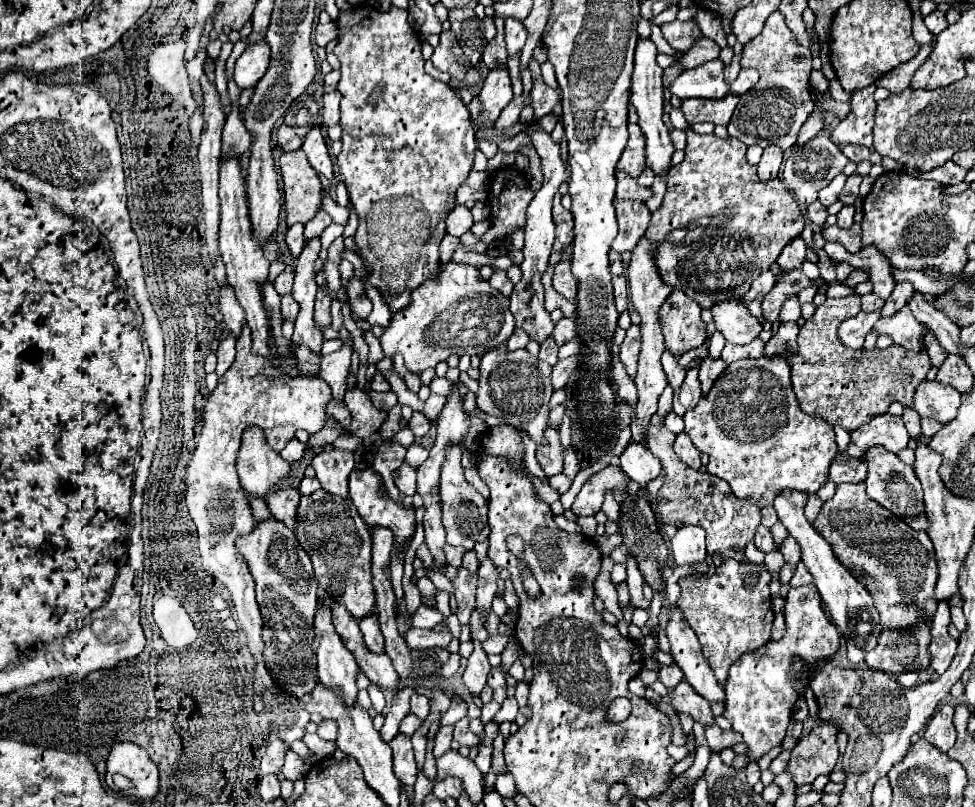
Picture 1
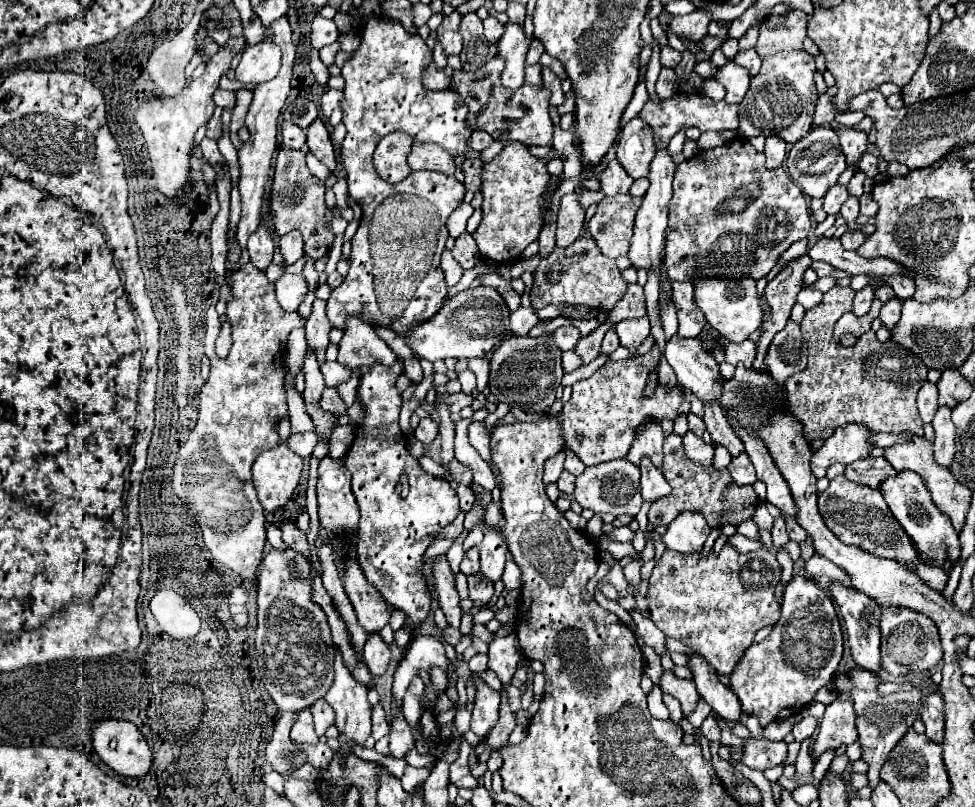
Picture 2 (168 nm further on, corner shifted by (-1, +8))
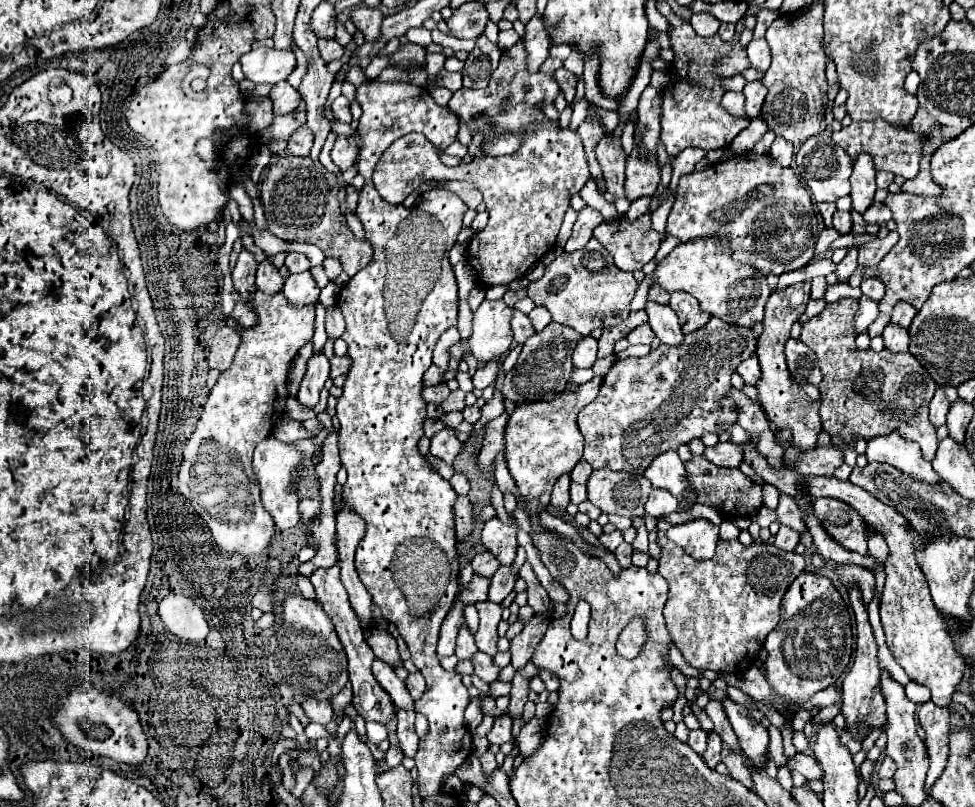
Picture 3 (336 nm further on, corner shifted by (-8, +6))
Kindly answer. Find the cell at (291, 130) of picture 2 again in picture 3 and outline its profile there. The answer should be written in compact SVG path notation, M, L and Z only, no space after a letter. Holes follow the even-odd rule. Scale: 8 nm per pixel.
M307 126L295 130L289 138L289 146L287 146L287 154L291 156L309 156L313 146L313 134Z

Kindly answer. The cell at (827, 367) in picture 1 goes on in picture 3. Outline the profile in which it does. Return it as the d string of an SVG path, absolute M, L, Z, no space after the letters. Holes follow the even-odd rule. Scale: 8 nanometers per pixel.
M841 298L837 302L831 302L819 316L803 324L801 330L801 342L815 352L819 368L823 372L823 380L819 384L823 430L827 430L829 436L843 436L849 446L853 446L855 436L863 436L865 440L869 440L873 436L887 436L891 432L899 432L905 440L917 442L923 450L925 460L931 462L935 458L939 440L935 434L935 426L929 422L929 402L937 386L933 378L927 374L927 370L919 364L919 360L913 358L909 352L893 354L889 350L855 350L857 334L853 323L858 307L858 300L852 298Z

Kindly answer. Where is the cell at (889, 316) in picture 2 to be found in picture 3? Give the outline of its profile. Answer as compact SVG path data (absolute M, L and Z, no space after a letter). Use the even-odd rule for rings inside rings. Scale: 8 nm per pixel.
M889 324L887 330L883 332L883 340L885 340L885 348L891 352L907 352L909 350L909 334L907 330Z

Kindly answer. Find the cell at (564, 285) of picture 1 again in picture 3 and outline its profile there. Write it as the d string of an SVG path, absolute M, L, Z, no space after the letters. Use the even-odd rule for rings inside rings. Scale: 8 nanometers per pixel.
M591 238L583 250L577 250L577 252L571 252L571 254L563 252L561 256L557 256L545 268L545 276L541 280L529 284L527 294L535 302L535 306L545 306L551 312L553 322L563 324L563 326L571 326L579 334L587 336L595 328L603 330L603 328L611 328L611 326L617 326L619 322L623 322L631 312L629 304L631 304L633 296L635 296L635 290L637 290L637 280L633 278L633 274L619 270L615 266L611 254L607 254L607 250L599 244L599 240Z

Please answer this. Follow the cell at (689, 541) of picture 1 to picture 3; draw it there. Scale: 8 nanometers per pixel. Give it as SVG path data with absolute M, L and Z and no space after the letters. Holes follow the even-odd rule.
M697 518L667 530L667 538L679 544L695 560L705 560L713 558L715 554L715 546L719 540L719 526L711 524L705 518Z

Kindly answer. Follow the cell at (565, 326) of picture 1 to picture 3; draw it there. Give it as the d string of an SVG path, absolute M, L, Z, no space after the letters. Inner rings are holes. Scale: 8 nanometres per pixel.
M585 336L575 352L573 352L573 366L575 368L591 368L597 360L597 340L591 336Z

